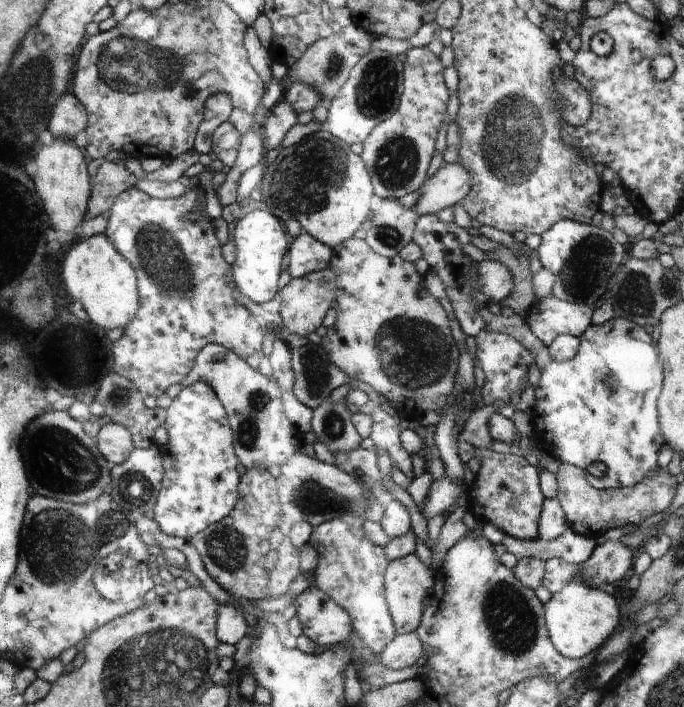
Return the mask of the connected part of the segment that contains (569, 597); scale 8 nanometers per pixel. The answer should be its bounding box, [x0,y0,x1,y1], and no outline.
[545,582,617,658]

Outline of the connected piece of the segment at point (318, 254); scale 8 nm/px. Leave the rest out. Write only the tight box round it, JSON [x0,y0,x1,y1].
[287,232,333,278]

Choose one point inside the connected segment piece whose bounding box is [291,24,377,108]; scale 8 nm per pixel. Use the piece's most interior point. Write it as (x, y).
(327, 65)

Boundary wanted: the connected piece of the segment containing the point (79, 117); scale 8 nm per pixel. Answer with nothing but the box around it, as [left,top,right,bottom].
[49,94,87,138]

